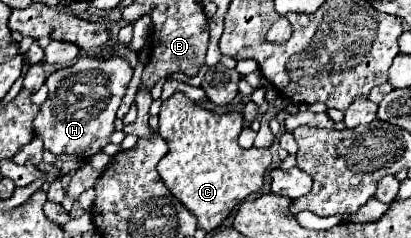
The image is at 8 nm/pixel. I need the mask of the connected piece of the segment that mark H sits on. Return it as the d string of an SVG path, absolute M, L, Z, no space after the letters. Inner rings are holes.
M115 51L107 55L101 53L101 55L79 57L71 67L51 73L45 81L45 85L49 87L49 97L47 101L43 101L37 117L33 119L35 137L43 139L45 149L55 155L69 153L87 159L99 153L109 143L109 135L115 131L113 127L115 113L123 101L131 77L133 77L133 67L125 57L117 55ZM67 75L75 75L75 85L73 85L75 97L65 101L61 107L51 107L51 95L57 93L57 89L63 85L63 77Z

